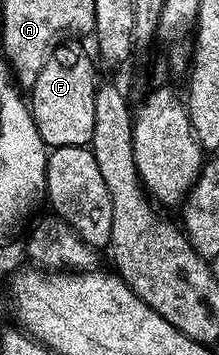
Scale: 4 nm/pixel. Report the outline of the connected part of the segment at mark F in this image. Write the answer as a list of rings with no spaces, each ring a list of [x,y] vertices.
[[[63,41],[48,55],[37,73],[37,81],[29,88],[29,106],[31,116],[41,133],[41,141],[48,149],[56,147],[85,147],[93,137],[93,97],[97,86],[95,79],[96,64],[87,56],[79,41]]]

